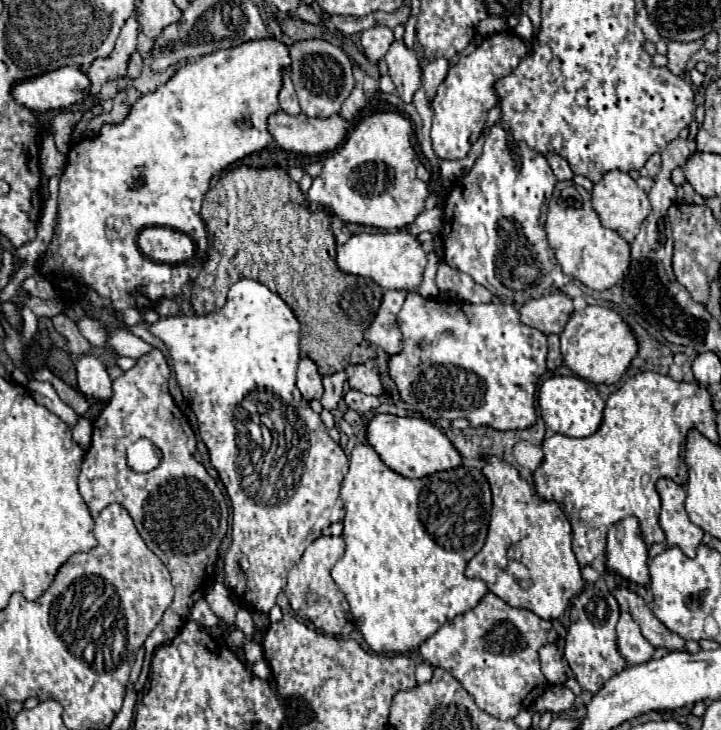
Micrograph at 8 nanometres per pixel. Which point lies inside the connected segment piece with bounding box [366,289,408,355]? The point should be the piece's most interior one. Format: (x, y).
(384, 333)

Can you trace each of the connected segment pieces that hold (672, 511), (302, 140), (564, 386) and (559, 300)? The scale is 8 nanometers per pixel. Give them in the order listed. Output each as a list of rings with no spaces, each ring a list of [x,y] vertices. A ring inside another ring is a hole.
[[[660,479],[656,489],[662,499],[662,513],[660,513],[660,527],[666,535],[666,547],[680,547],[686,557],[694,557],[698,545],[702,543],[704,531],[694,525],[684,509],[686,489],[676,485],[670,479]]]
[[[278,111],[268,119],[268,129],[278,147],[302,155],[320,155],[334,151],[346,137],[350,121],[332,115],[328,119],[312,119],[304,113],[292,117]]]
[[[550,377],[542,383],[540,395],[538,395],[538,407],[542,413],[542,419],[546,427],[554,433],[566,435],[566,437],[590,437],[598,431],[602,417],[604,417],[604,399],[598,395],[598,391],[592,387],[590,381],[580,377]]]
[[[552,293],[540,299],[530,299],[520,307],[520,321],[546,335],[560,335],[572,315],[572,299],[564,293]]]

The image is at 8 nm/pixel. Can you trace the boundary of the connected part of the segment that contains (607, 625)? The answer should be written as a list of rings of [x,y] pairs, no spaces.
[[[588,585],[582,593],[576,595],[570,609],[570,629],[566,635],[564,657],[580,683],[582,691],[596,693],[616,671],[628,667],[628,661],[620,655],[616,643],[616,623],[620,617],[618,601],[610,591],[602,591],[594,585]]]

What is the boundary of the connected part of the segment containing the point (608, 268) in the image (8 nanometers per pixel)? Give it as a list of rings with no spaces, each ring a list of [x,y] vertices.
[[[574,181],[556,183],[552,201],[548,205],[546,235],[564,275],[578,279],[590,289],[596,291],[612,289],[630,271],[632,263],[630,245],[620,235],[616,235],[616,231],[608,231],[606,227],[602,227],[596,211],[592,209],[590,193],[576,185]]]

